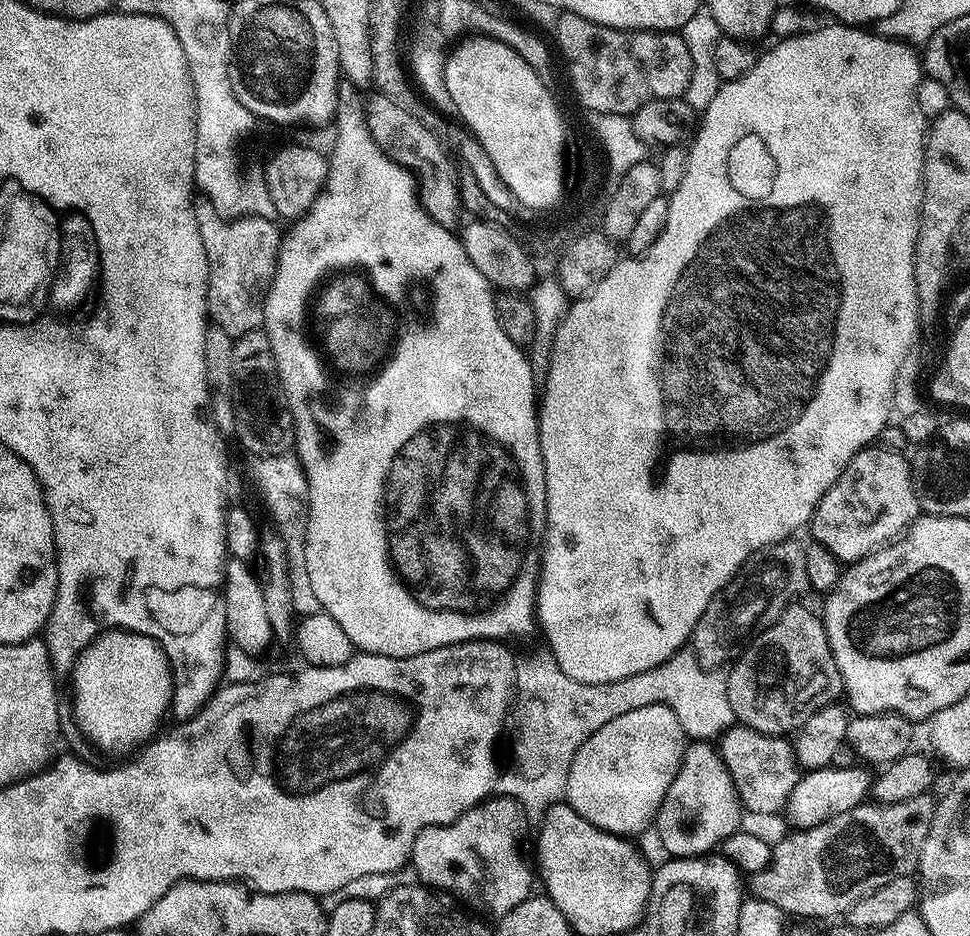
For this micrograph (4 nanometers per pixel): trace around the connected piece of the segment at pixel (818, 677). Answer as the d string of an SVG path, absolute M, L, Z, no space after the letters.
M800 602L789 604L788 609L740 653L738 659L731 665L732 673L729 671L726 676L730 706L737 721L743 727L753 728L767 736L787 737L789 734L799 732L802 725L815 712L822 711L829 704L837 703L844 691L844 680L840 677L840 671L834 662L823 619L802 605Z

